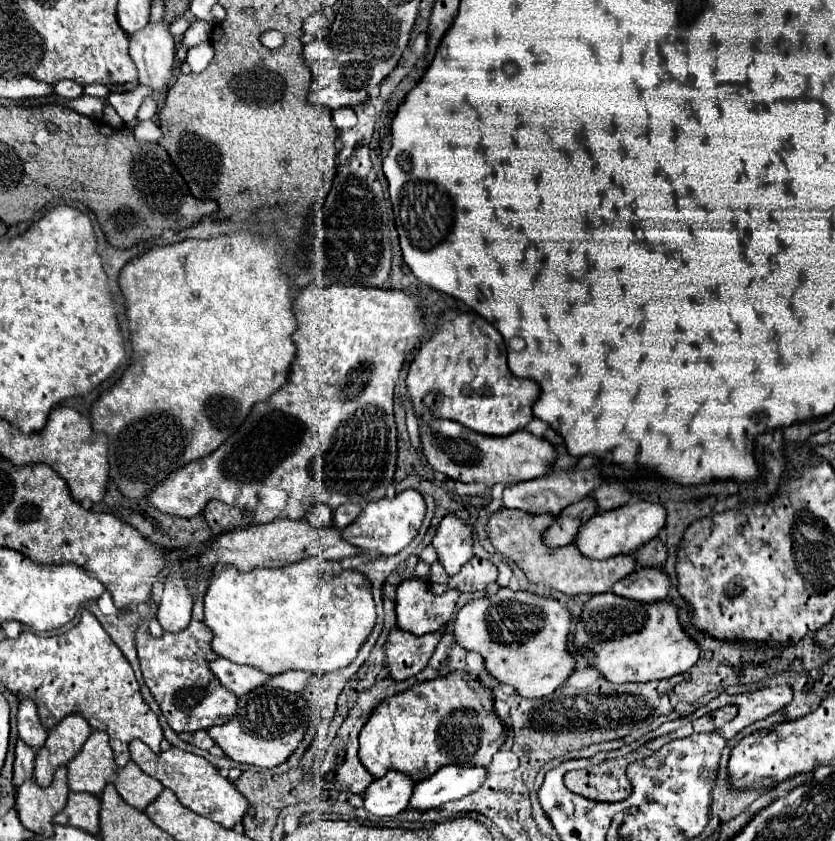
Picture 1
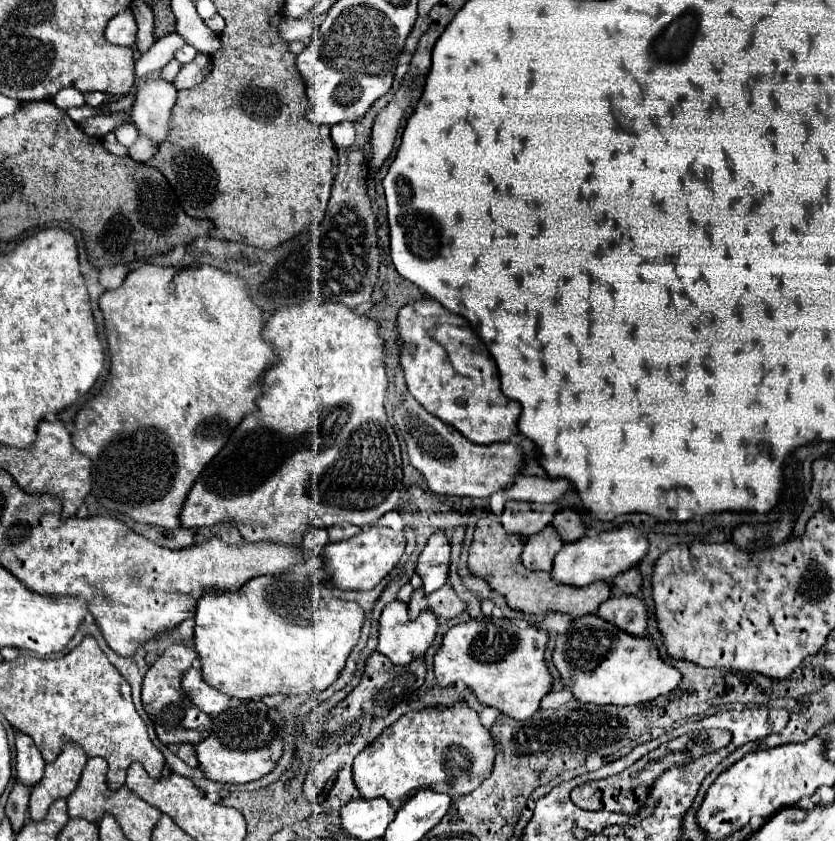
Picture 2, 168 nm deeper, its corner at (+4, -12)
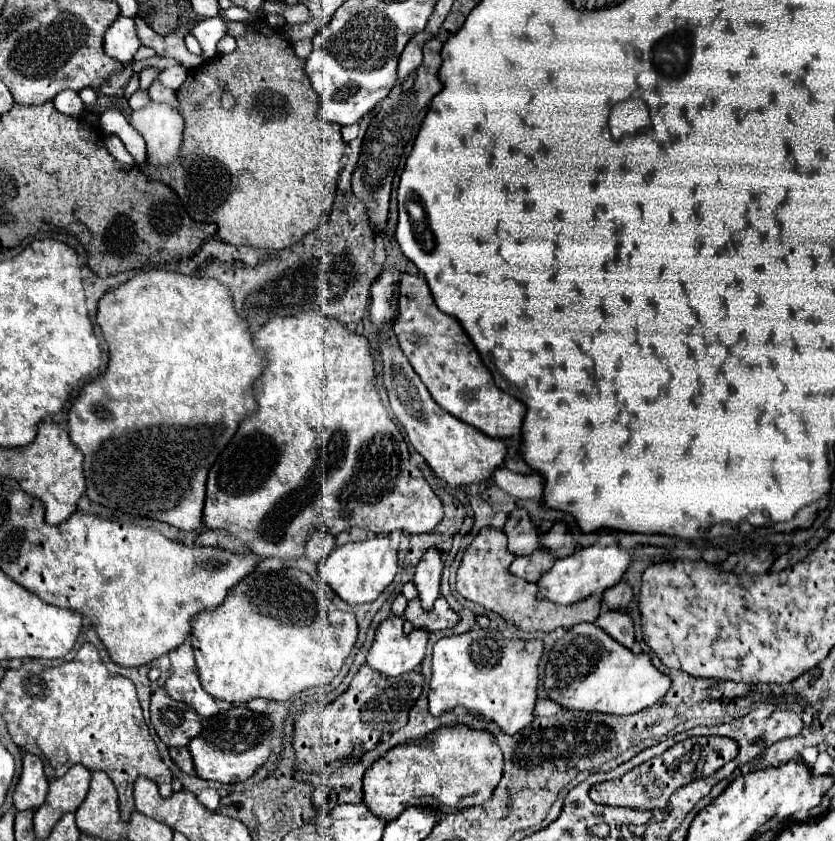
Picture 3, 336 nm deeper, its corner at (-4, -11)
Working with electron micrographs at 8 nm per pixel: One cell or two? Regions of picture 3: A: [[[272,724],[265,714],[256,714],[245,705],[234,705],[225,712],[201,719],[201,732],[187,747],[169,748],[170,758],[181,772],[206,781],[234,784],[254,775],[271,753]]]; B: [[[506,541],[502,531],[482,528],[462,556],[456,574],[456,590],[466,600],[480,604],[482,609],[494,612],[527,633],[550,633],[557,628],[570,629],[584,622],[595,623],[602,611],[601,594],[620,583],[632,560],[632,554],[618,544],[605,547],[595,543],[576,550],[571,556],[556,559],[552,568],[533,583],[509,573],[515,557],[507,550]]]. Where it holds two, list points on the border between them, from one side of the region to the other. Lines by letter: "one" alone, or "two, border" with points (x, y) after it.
A: two, border (187, 747), (192, 761), (195, 774)
B: two, border (535, 582), (537, 596), (553, 603), (567, 605), (589, 595), (600, 595)

